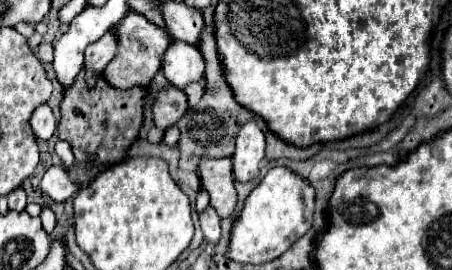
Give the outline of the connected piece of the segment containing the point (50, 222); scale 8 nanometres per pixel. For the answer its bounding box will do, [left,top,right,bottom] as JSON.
[40,205,56,233]

